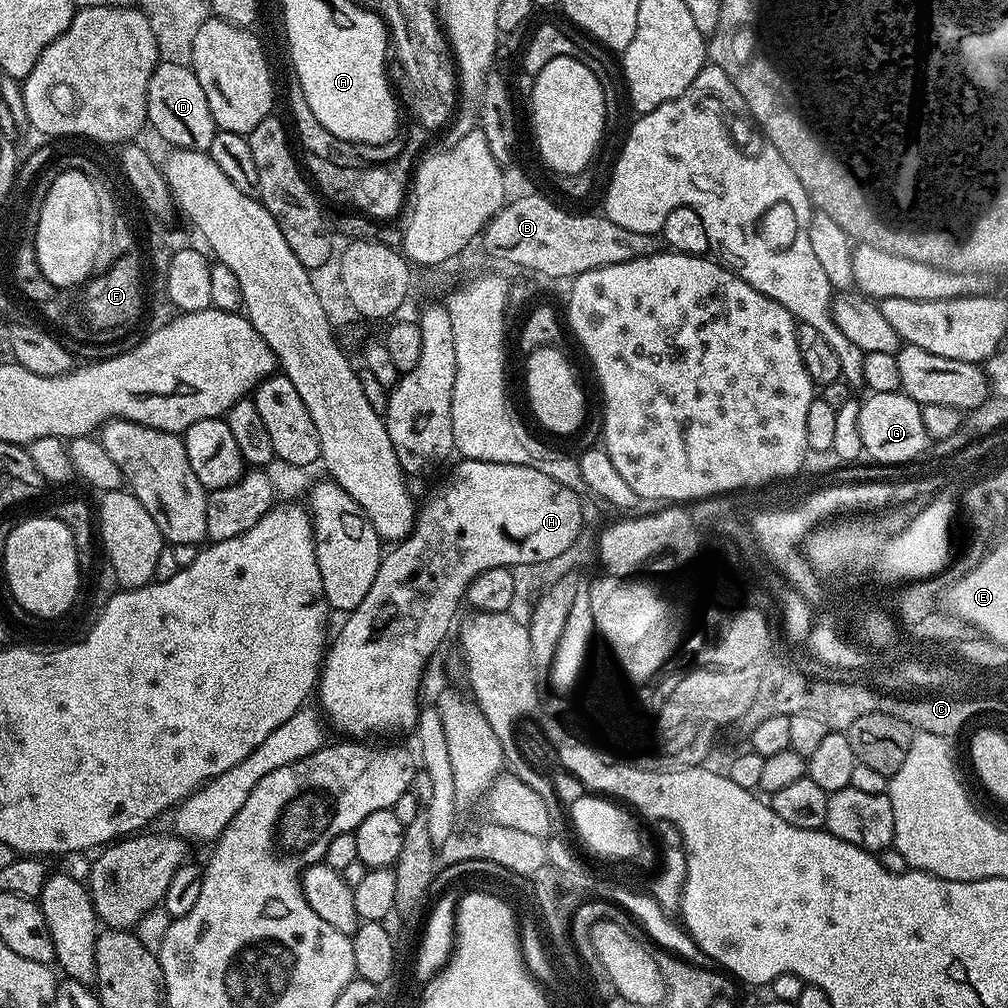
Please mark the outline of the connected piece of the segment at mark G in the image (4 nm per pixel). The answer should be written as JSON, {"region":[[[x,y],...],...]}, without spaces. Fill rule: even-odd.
{"region":[[[902,390],[874,392],[865,397],[858,414],[858,430],[862,430],[864,456],[869,461],[889,466],[908,466],[911,460],[916,460],[924,451],[929,451],[930,441],[926,426],[922,426],[922,410],[917,400]]]}

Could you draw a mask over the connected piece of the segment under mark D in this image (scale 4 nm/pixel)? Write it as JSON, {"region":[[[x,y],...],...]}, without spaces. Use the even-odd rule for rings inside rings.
{"region":[[[157,63],[148,87],[148,124],[173,149],[189,148],[207,152],[214,134],[218,131],[206,102],[206,90],[198,83],[192,69],[186,65]]]}

